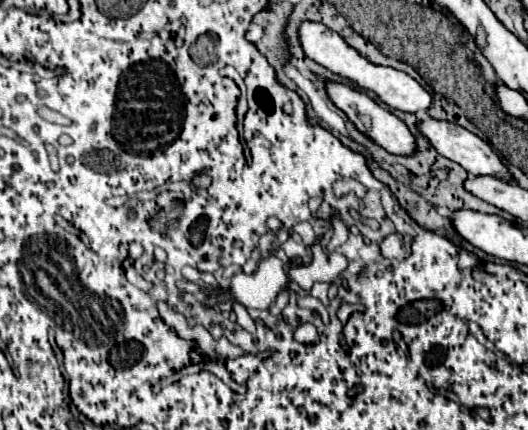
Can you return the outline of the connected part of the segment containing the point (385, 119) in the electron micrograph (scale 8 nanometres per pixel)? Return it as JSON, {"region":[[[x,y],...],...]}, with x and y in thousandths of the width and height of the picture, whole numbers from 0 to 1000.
{"region":[[[629,184],[614,188],[614,207],[617,207],[621,230],[663,277],[663,286],[686,314],[693,314],[697,323],[705,323],[708,333],[727,342],[735,356],[746,356],[746,360],[777,360],[777,356],[784,356],[788,333],[784,333],[784,319],[780,319],[777,300],[750,267],[742,267],[739,258],[723,253],[712,235],[705,235],[693,216],[674,212],[667,202],[659,202],[655,193],[640,193],[640,188],[629,188]]]}

